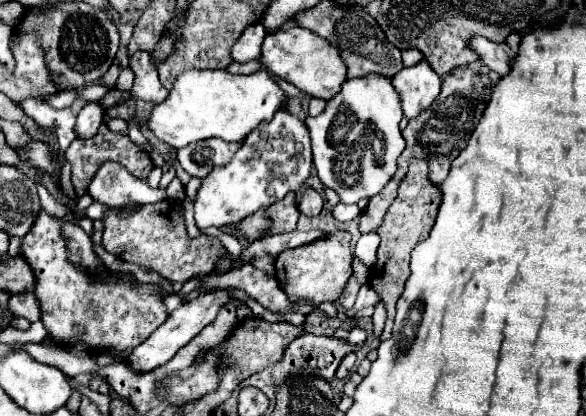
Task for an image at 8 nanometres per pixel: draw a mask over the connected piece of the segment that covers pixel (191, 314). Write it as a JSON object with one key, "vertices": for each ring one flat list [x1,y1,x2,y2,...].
{"vertices":[[220,288,220,290,212,290,212,292,200,294,188,302,184,302,180,308,176,308,168,316,168,322,164,322,160,328,156,328,156,332,152,332,152,336,148,336,148,340,144,340,144,344,140,344,132,350,132,354,128,356,128,364,136,372,148,372,152,368,166,364,182,346,186,346,196,334,200,334,200,330,204,326,208,326,230,300,232,300,232,294,226,288]]}

